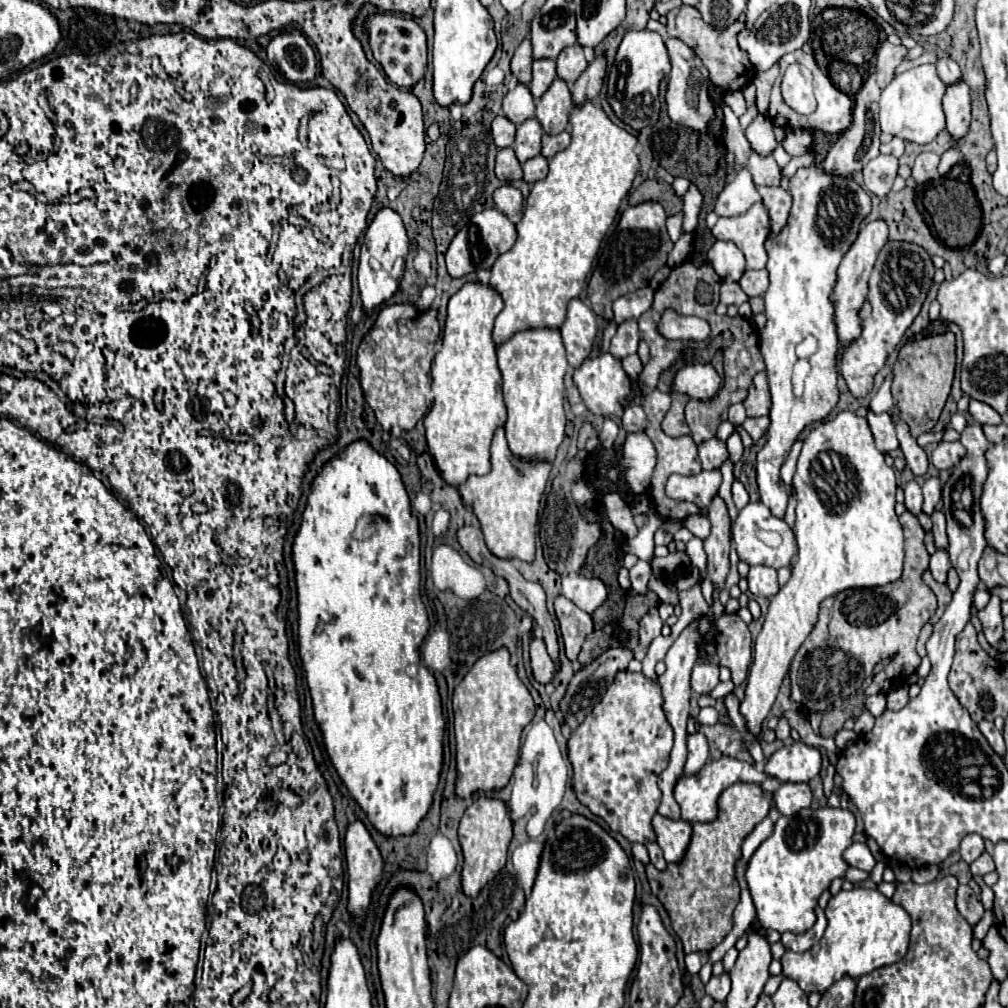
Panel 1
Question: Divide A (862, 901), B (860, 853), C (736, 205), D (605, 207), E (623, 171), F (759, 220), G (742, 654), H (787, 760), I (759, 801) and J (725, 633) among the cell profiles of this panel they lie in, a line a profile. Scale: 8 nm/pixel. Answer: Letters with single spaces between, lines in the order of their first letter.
A
B
C
D E
F
G J
H
I

